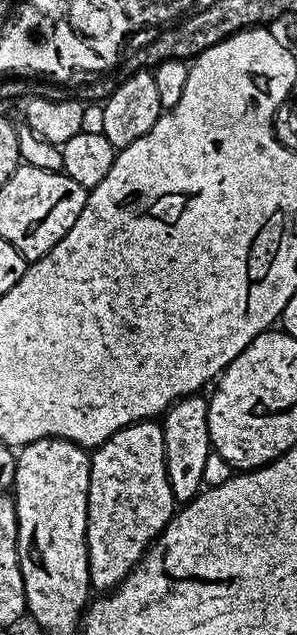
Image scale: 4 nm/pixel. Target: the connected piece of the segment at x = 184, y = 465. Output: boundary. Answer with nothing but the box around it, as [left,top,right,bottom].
[162,393,213,504]

